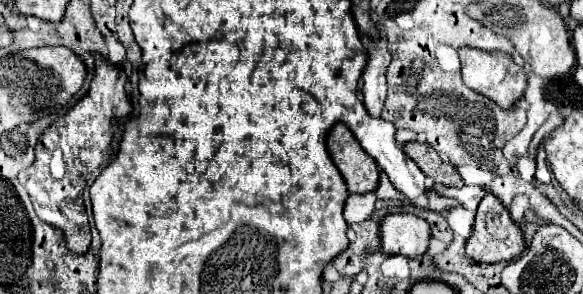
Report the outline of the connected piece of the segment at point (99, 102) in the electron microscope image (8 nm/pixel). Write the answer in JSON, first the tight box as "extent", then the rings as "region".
{"extent":[20,56,132,254],"region":[[[96,56],[96,72],[88,94],[66,116],[58,118],[48,130],[42,132],[36,144],[36,160],[20,178],[32,198],[38,218],[60,228],[68,250],[76,254],[84,254],[90,246],[90,224],[84,210],[82,190],[92,172],[110,162],[114,118],[126,118],[132,110],[124,84],[124,70]]]}

